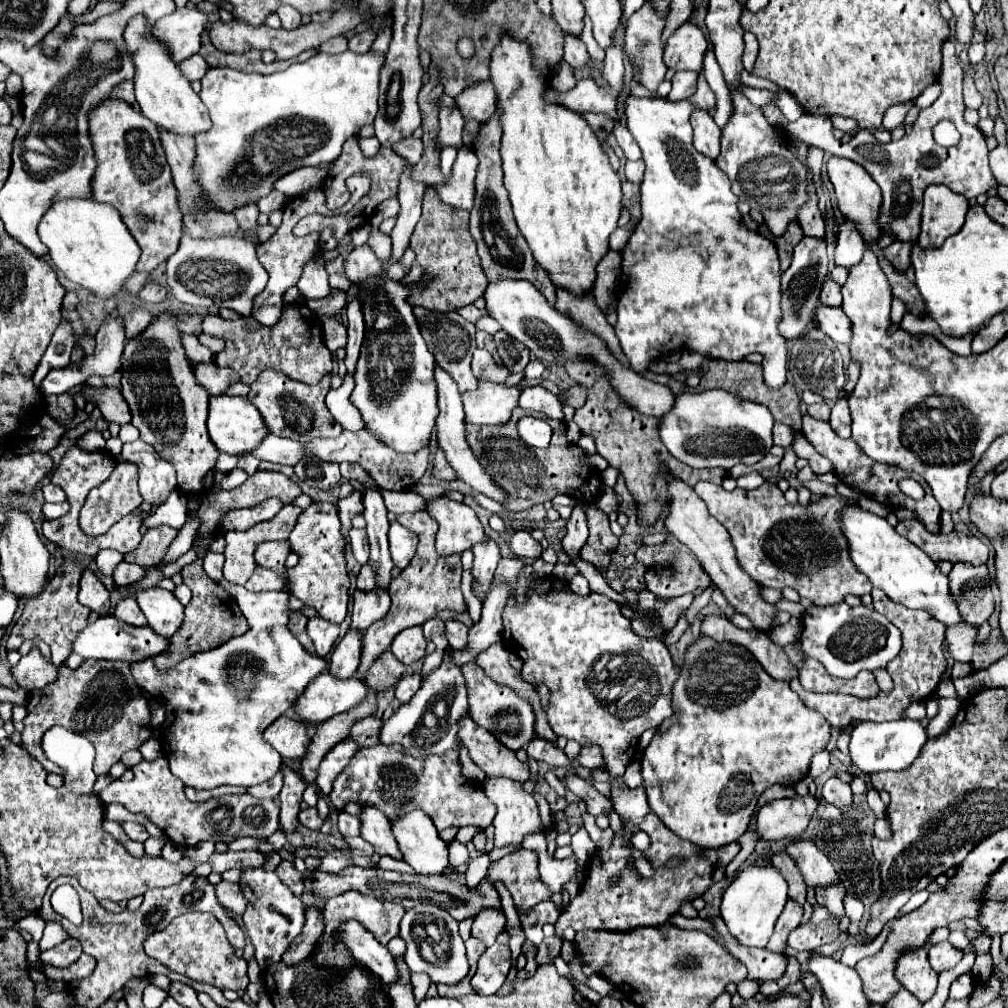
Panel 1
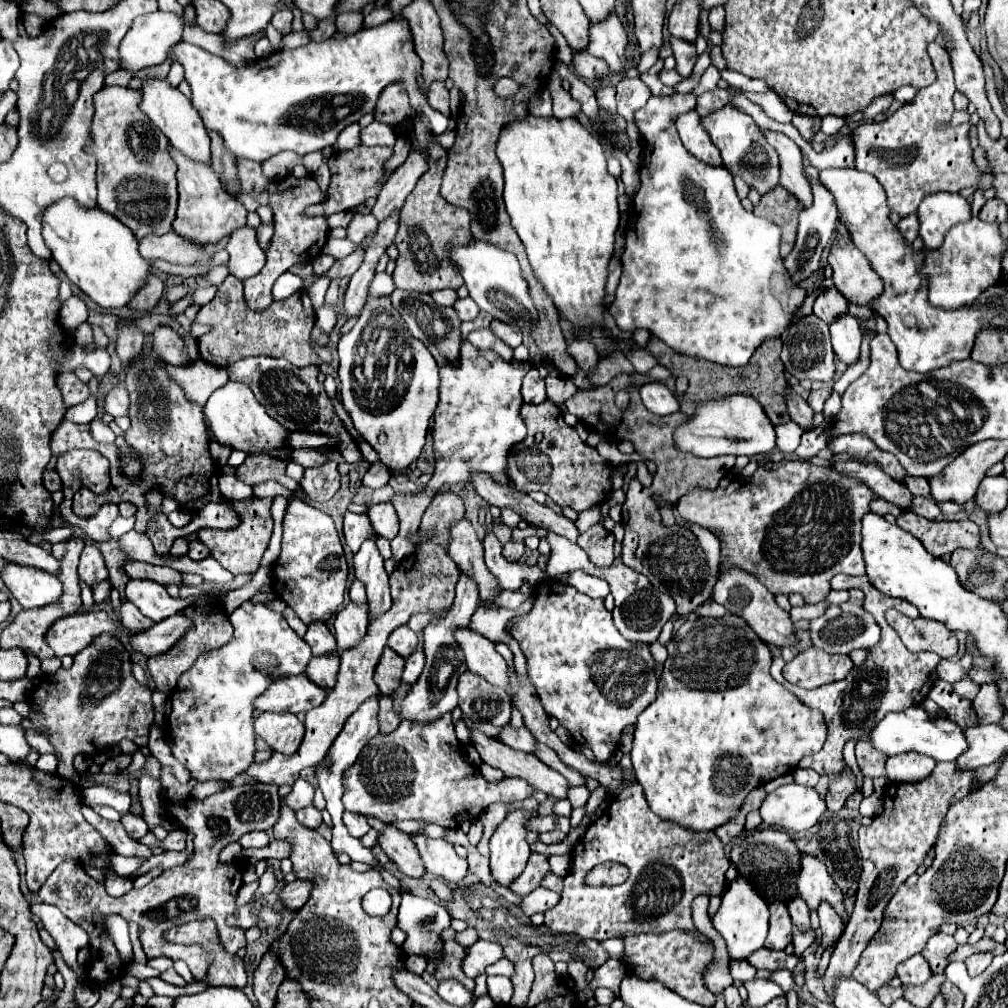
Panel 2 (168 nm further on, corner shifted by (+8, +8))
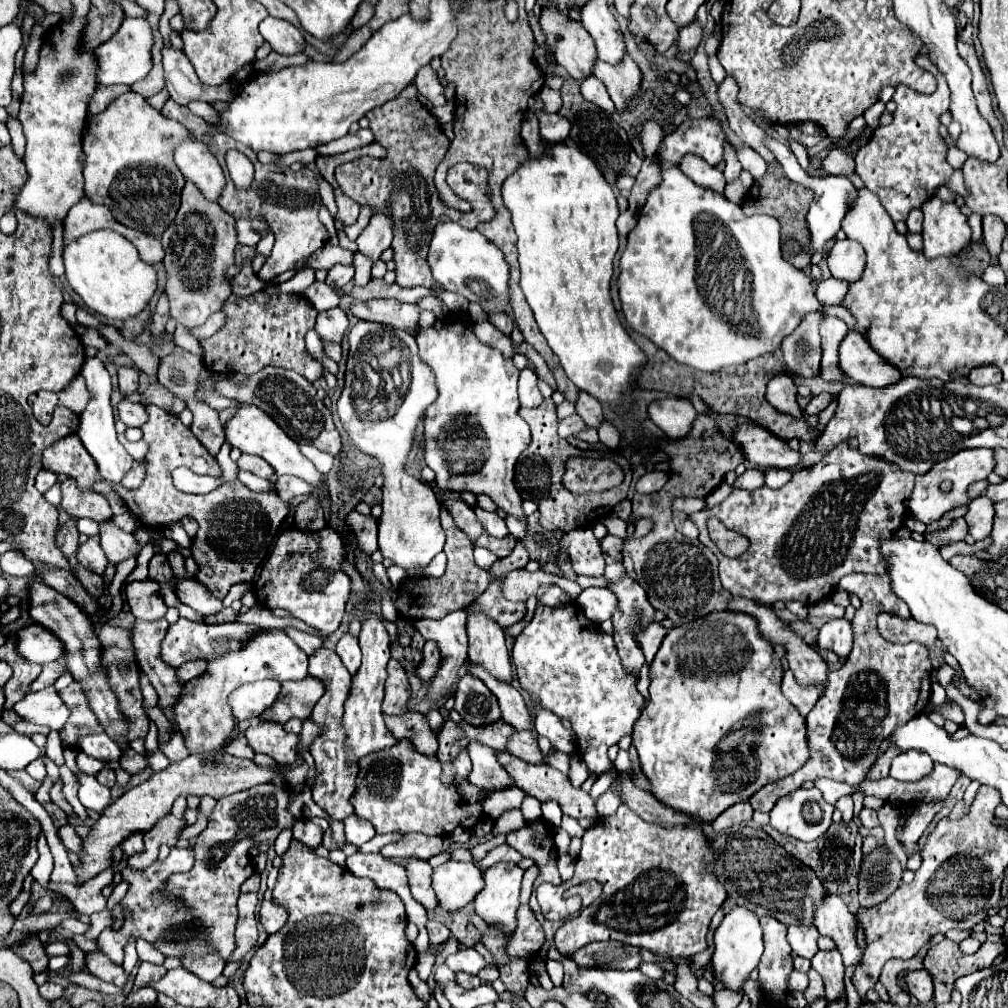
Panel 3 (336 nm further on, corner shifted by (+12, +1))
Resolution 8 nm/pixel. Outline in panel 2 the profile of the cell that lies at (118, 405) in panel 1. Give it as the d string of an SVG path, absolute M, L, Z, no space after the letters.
M113 386L103 398L103 410L113 418L117 418L117 416L127 416L127 408L129 408L127 390L123 386Z

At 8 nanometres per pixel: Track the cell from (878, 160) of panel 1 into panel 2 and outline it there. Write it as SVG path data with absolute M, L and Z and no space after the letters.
M931 42L927 48L929 56L933 58L933 68L937 74L937 80L919 90L915 100L909 104L903 104L893 116L889 116L883 122L873 122L873 124L859 124L849 132L855 148L855 168L863 170L867 174L873 174L883 190L887 192L887 204L891 212L897 212L901 218L909 216L911 212L917 210L919 200L927 192L935 190L949 190L949 192L959 192L963 188L977 188L981 182L981 176L985 174L973 160L973 148L969 146L969 122L961 126L945 126L951 120L953 114L953 94L955 94L955 74L951 68L951 60L947 50L939 42Z

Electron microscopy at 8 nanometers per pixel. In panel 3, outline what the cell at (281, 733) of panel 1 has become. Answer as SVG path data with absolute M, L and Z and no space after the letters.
M259 721L245 731L245 737L255 753L265 753L279 765L293 765L297 761L299 735L287 733L279 723Z

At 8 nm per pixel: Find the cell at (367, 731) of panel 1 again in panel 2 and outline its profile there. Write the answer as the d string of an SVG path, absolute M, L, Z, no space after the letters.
M379 696L379 732L387 734L393 732L399 726L399 716L397 712L393 712L391 706L391 698L389 696Z

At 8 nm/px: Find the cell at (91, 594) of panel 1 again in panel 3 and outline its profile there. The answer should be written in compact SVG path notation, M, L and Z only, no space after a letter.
M99 535L89 537L87 543L83 543L83 545L79 547L77 559L79 559L79 563L81 563L83 567L87 567L87 569L91 569L91 571L95 571L95 573L99 573L99 575L103 575L103 571L105 571L105 567L107 567L109 561L107 561L105 551L103 551L101 545L99 545Z

